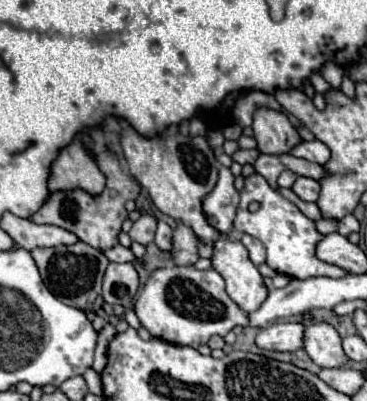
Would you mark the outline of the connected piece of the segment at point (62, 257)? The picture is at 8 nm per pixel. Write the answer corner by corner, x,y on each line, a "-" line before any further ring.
76,242
72,246
36,248
36,250
32,250
32,258
40,270
44,284
60,302
88,312
92,302
102,294
102,276
110,262
100,250
96,250
84,242

